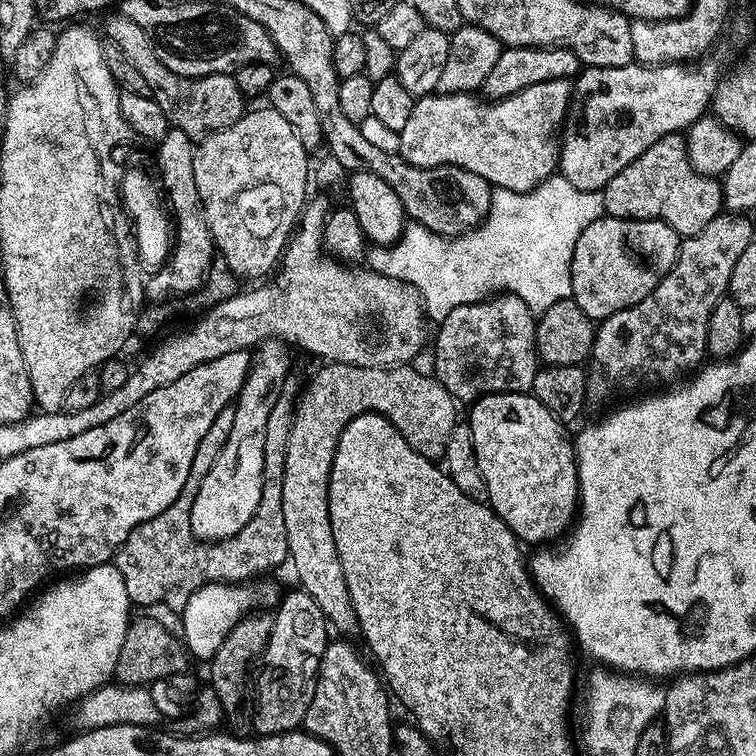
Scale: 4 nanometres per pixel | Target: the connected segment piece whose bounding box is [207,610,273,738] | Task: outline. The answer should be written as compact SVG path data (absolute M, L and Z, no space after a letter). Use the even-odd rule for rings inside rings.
M257 610L244 619L238 621L234 630L226 634L222 646L218 650L210 663L207 665L208 672L212 675L210 680L211 688L218 694L218 702L222 702L224 711L224 720L229 724L231 731L241 738L248 738L253 735L252 717L249 709L244 709L244 687L249 687L250 676L248 680L248 667L252 664L252 659L263 657L264 647L270 642L272 633L273 613L268 610Z

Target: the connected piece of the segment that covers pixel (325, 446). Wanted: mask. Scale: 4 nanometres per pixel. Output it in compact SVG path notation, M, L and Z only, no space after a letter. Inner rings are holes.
M331 362L323 365L324 369L313 378L308 384L308 389L299 393L298 399L295 401L296 413L290 421L290 438L284 445L284 477L282 478L282 514L286 518L286 542L288 543L288 560L292 568L296 571L296 576L300 579L299 587L306 593L310 594L310 598L314 598L314 602L318 602L318 606L322 610L324 619L328 621L333 629L336 628L337 633L348 634L344 632L357 631L356 615L354 614L354 606L350 602L350 590L346 586L346 574L342 574L342 558L338 558L338 546L334 546L334 530L330 526L330 506L328 505L328 487L330 486L330 470L334 462L334 454L338 450L338 438L342 434L342 430L346 430L348 423L354 418L358 418L367 412L376 412L380 416L385 416L388 421L395 426L406 438L406 442L410 442L410 446L414 446L414 450L418 450L418 454L422 454L426 459L436 462L441 459L446 450L446 442L450 438L450 430L454 430L454 426L458 422L456 416L456 407L458 401L443 388L440 381L435 375L424 372L415 372L412 366L397 366L395 368L367 368L366 366L350 366L349 364L333 364Z

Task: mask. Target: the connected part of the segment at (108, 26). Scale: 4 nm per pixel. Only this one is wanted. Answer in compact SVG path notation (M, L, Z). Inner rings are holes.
M123 14L110 17L104 24L104 32L103 35L108 35L107 39L111 44L118 46L118 50L122 50L122 54L126 54L126 58L131 60L134 70L138 70L138 74L146 78L152 100L162 106L162 114L166 114L171 127L182 130L187 136L203 138L211 132L221 132L224 128L229 128L244 117L246 98L242 90L238 90L235 75L227 72L209 76L174 74L174 70L170 70L170 66L166 66L162 58L158 58L146 30L142 30L138 22Z

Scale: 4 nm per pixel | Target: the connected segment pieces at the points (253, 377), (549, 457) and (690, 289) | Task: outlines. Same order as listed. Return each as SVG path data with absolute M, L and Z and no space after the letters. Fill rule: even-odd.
M279 338L265 340L254 352L254 363L248 372L246 382L242 386L239 396L234 401L234 426L230 426L230 434L226 438L226 446L222 446L222 454L214 458L214 466L206 473L206 478L202 478L202 486L198 486L198 494L194 498L194 506L190 510L190 526L192 535L198 540L205 542L215 542L225 540L254 514L260 505L260 499L264 493L264 451L267 450L270 443L270 431L268 432L268 423L272 420L272 411L276 408L276 403L281 403L284 384L290 379L288 372L288 348L289 345Z
M495 392L489 396L481 396L469 408L472 409L469 410L468 416L466 416L466 422L470 426L470 434L474 434L474 454L478 458L478 470L482 470L482 478L486 482L486 490L488 491L487 503L492 511L497 512L502 518L502 522L506 522L506 526L514 533L517 540L525 545L536 544L532 546L544 546L549 542L559 541L571 529L578 515L581 489L578 482L574 444L571 439L568 441L564 437L565 425L557 420L554 414L550 414L550 410L546 410L546 406L542 406L542 402L538 402L536 396L526 392Z
M721 214L713 218L706 230L683 237L674 266L645 291L638 303L631 304L626 310L618 310L618 314L610 314L596 324L592 355L586 368L589 401L604 400L623 388L640 388L643 384L668 386L695 373L705 363L708 350L706 326L710 310L714 310L719 300L725 299L730 274L738 263L738 257L746 246L754 242L752 224L748 220L751 219L744 214Z

